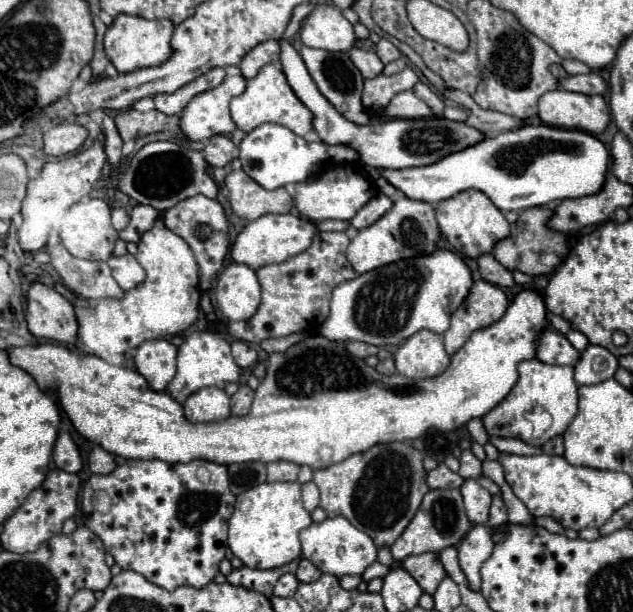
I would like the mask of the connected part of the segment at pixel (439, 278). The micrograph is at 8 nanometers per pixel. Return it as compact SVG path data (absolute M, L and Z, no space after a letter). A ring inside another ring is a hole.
M437 250L429 256L399 260L339 284L333 290L333 298L331 298L331 312L327 318L329 326L325 320L319 334L323 334L329 340L343 340L343 342L359 340L375 346L399 346L419 330L433 330L437 334L443 334L449 328L451 314L459 308L463 298L469 294L471 286L473 286L471 270L463 262L463 258L457 256L455 252Z

